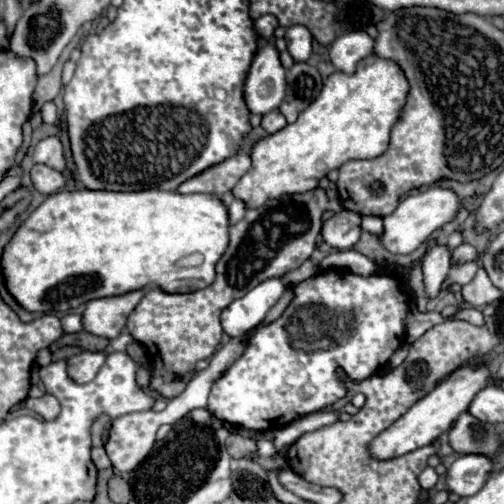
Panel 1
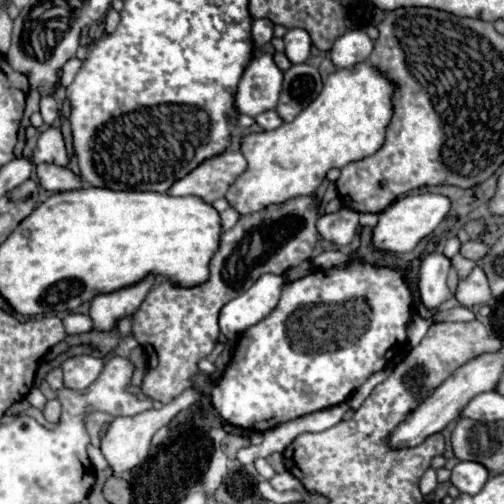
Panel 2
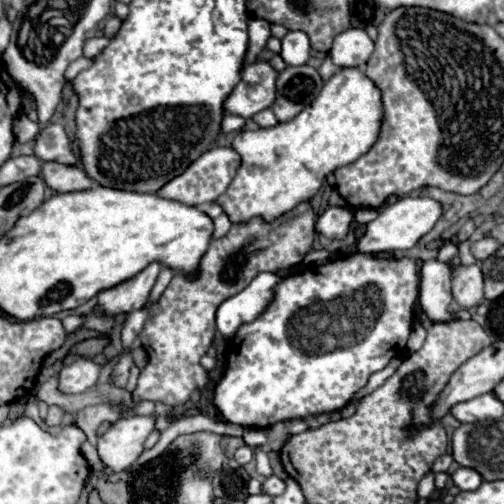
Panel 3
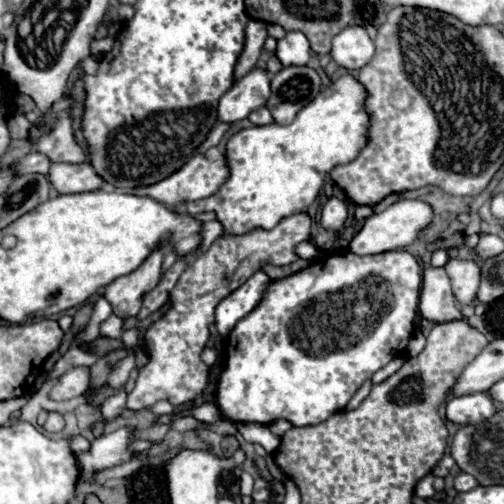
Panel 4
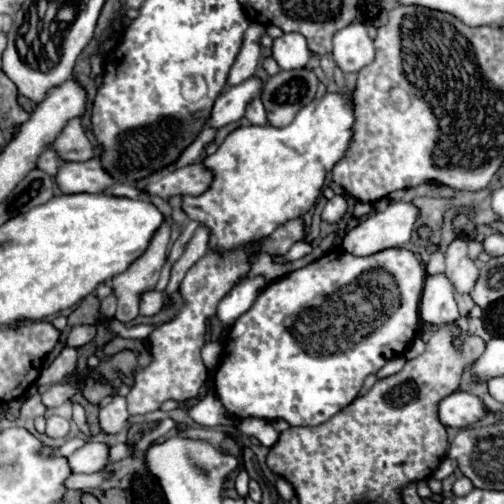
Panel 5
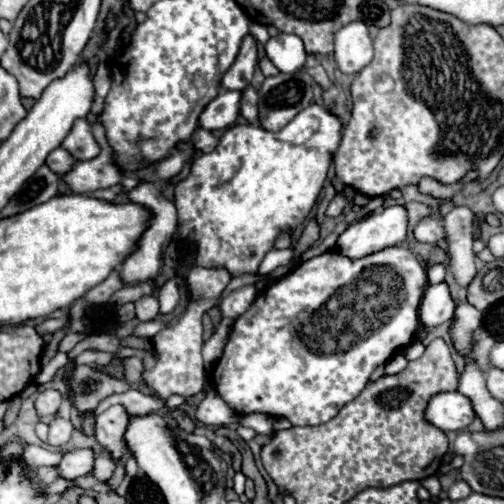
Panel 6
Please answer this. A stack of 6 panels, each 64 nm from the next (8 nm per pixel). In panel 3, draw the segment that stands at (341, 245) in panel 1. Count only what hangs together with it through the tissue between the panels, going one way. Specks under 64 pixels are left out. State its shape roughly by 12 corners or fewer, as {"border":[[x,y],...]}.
{"border":[[328,206],[316,230],[328,238],[344,238],[354,214]]}

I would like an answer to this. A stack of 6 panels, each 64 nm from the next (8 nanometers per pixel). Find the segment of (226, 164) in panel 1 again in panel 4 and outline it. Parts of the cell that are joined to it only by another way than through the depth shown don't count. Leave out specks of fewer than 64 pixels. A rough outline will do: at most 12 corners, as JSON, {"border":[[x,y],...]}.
{"border":[[224,150],[194,156],[132,194],[166,206],[212,196],[228,178]]}

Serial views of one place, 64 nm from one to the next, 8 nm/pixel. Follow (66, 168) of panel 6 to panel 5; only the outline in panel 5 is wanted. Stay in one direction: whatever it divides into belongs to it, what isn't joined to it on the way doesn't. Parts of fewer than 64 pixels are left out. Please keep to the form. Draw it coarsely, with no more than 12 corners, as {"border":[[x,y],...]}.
{"border":[[46,150],[38,168],[56,176],[64,160],[56,154],[56,150]]}

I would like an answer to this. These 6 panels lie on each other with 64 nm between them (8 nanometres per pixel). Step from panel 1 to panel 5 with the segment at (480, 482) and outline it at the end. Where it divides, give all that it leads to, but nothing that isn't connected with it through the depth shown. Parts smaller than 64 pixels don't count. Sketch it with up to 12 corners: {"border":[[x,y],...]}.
{"border":[[462,476],[454,482],[452,494],[466,496],[474,488],[468,478]]}

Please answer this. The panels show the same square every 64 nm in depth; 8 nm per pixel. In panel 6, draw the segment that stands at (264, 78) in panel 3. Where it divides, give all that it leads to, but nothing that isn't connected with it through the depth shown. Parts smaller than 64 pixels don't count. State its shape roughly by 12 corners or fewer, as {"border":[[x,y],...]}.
{"border":[[240,92],[220,94],[200,112],[204,130],[230,128],[240,114]]}

